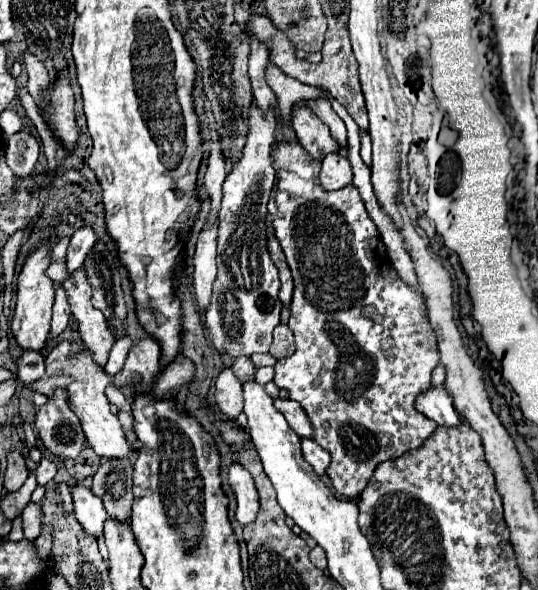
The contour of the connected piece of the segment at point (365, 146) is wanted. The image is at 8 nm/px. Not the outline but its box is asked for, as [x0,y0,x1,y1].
[361,132,371,168]

